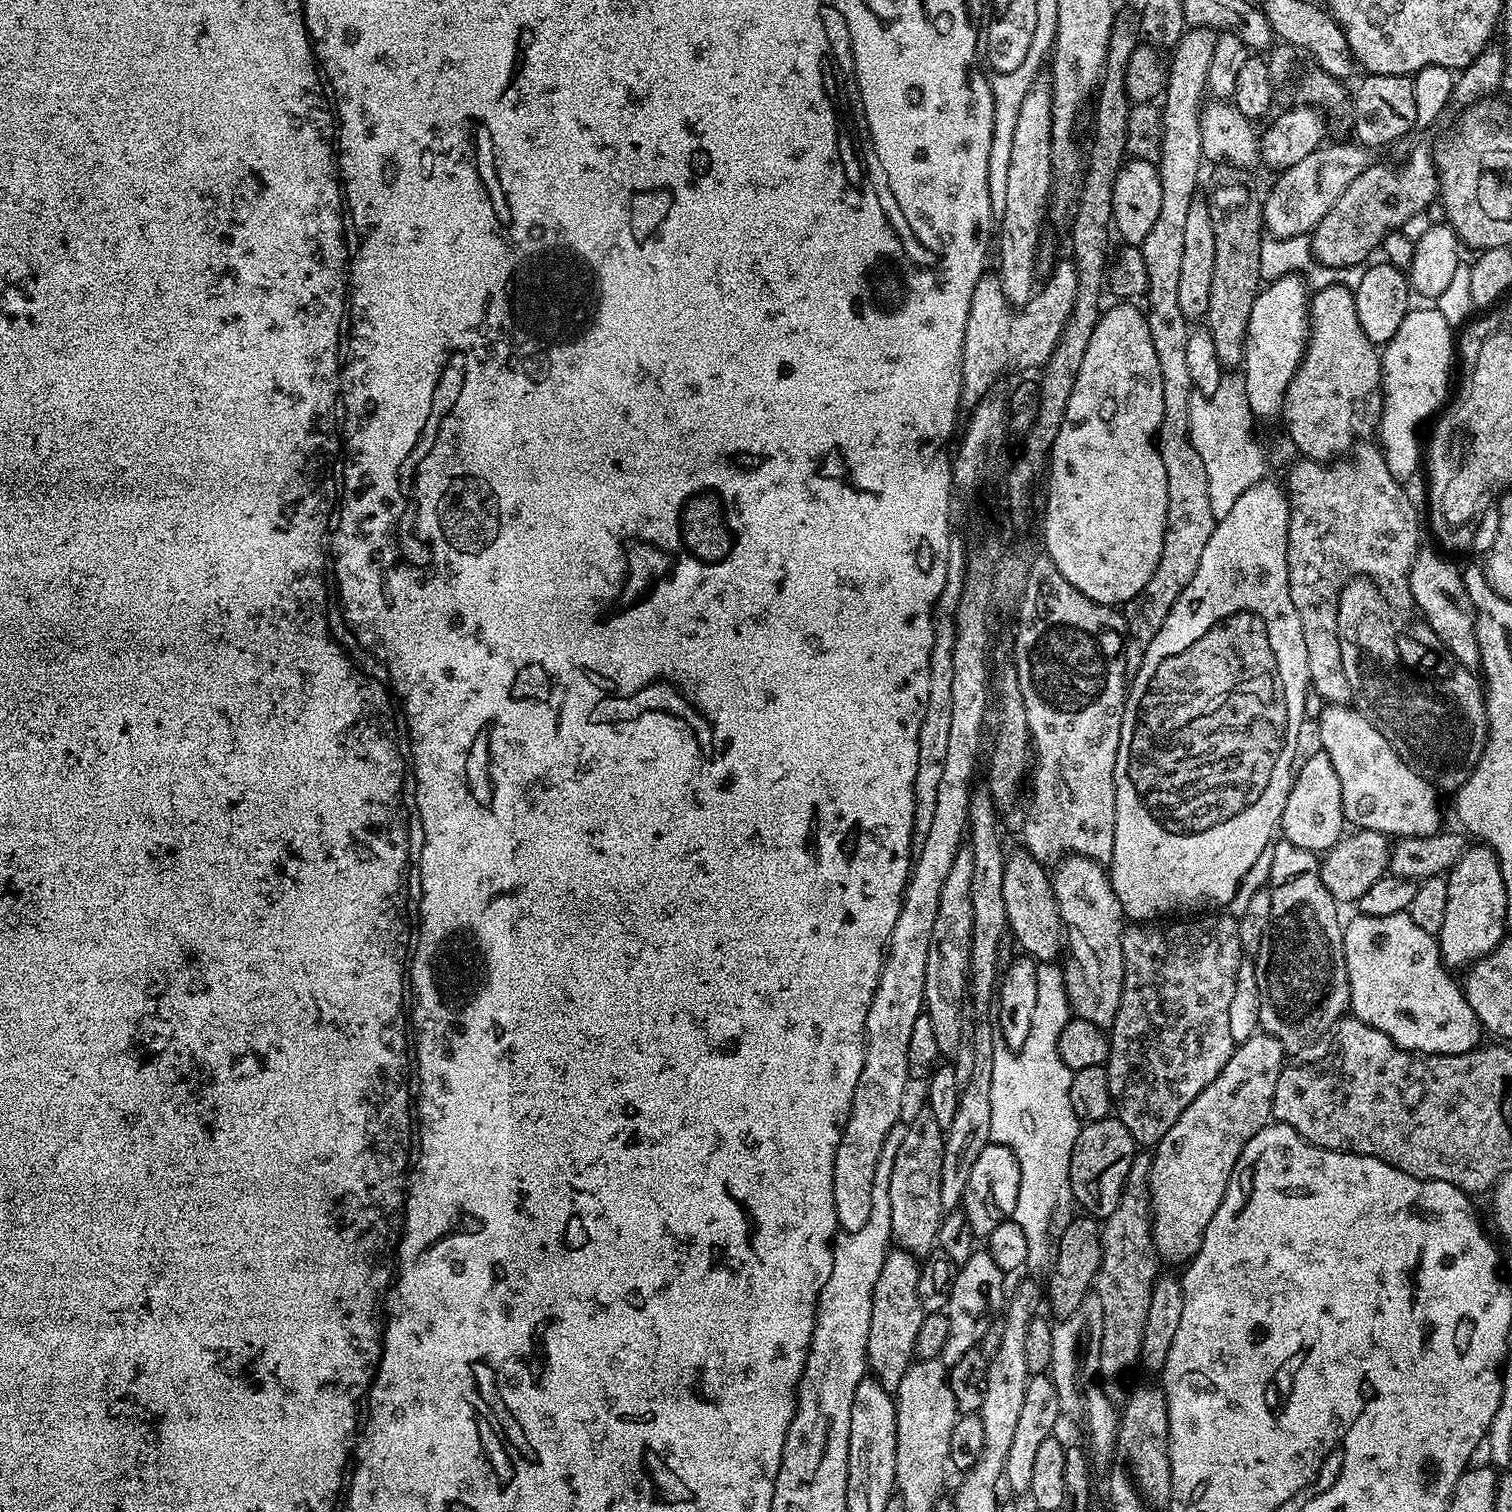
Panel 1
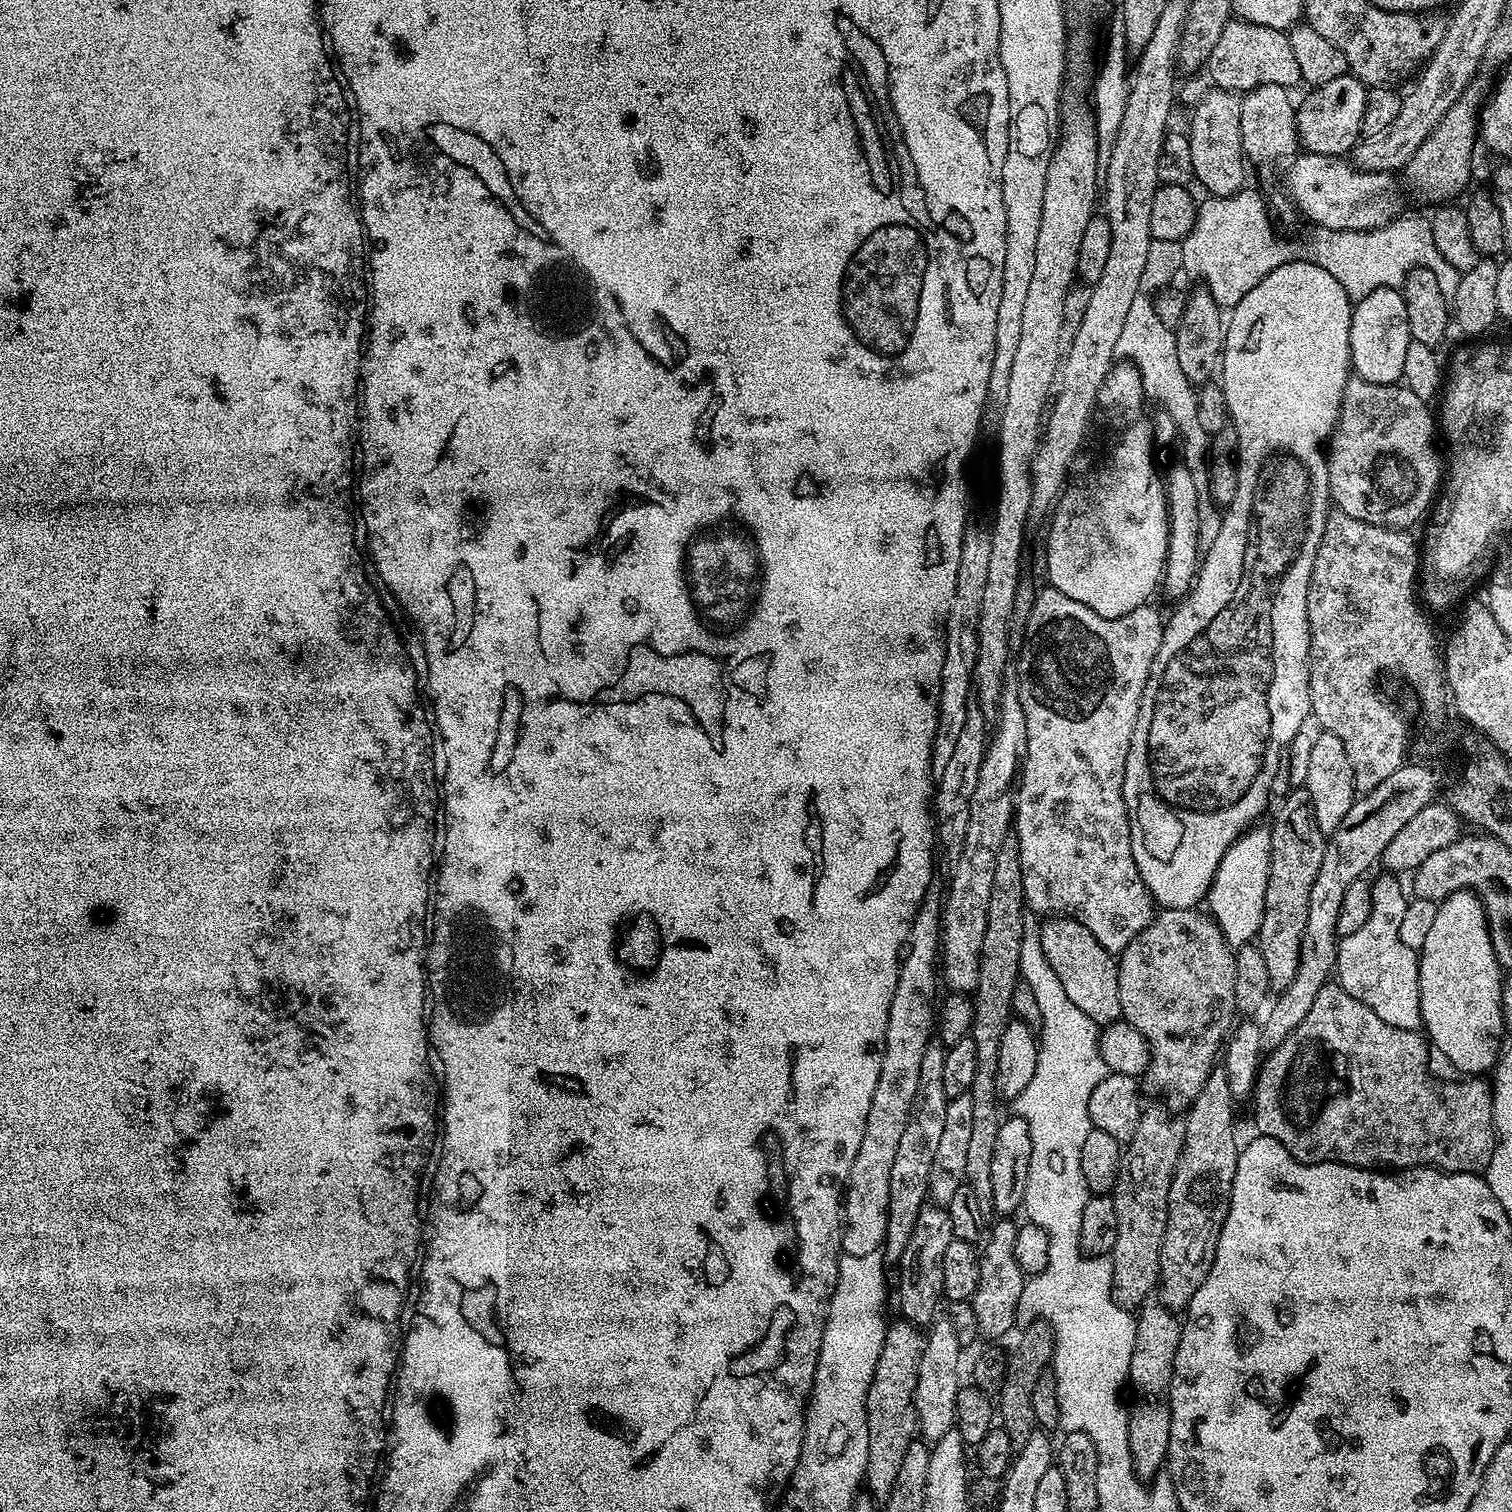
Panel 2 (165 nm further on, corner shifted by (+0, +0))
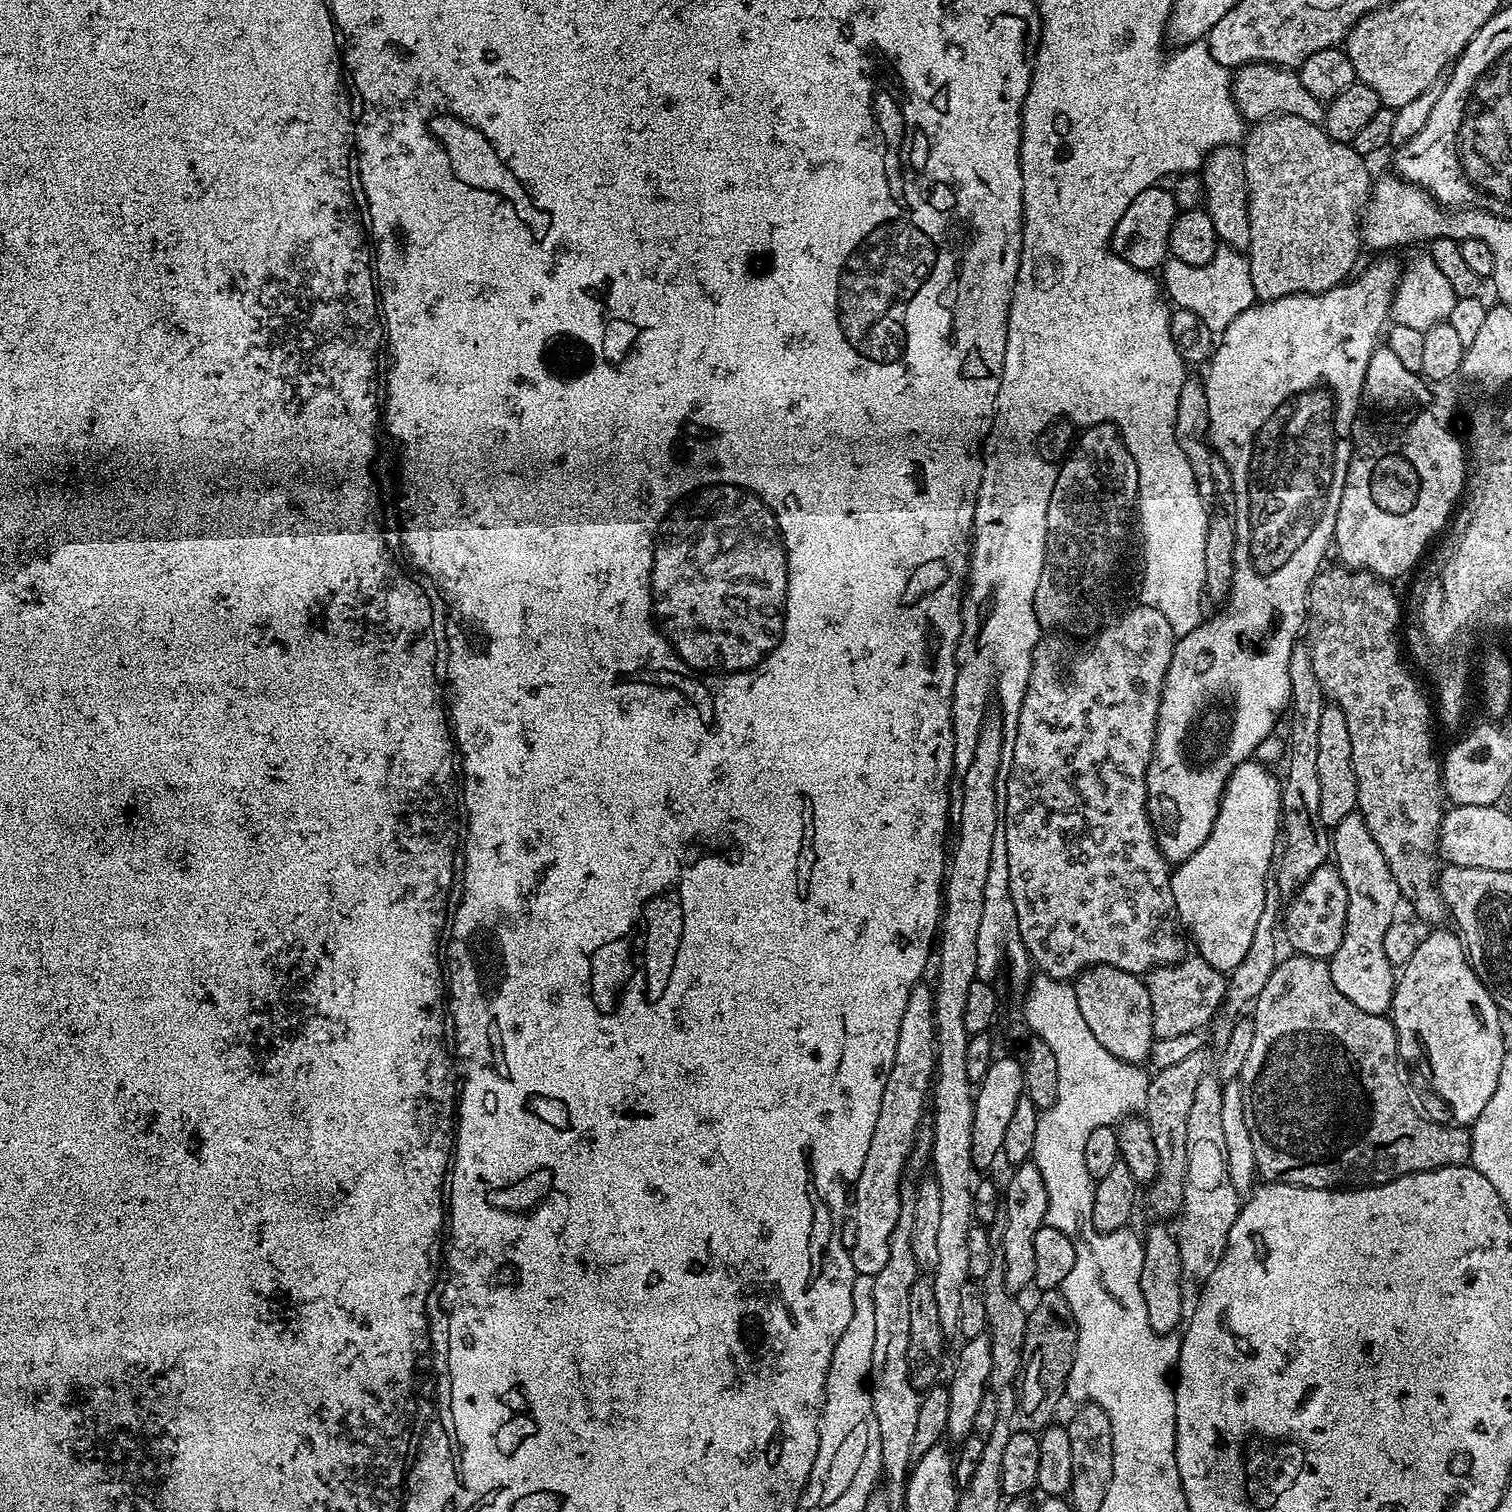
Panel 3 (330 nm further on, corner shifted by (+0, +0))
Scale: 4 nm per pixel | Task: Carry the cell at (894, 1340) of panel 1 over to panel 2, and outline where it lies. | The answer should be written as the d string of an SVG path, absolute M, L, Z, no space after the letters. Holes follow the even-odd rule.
M903 1318L889 1323L884 1330L882 1354L878 1354L878 1366L874 1366L874 1378L866 1394L866 1430L868 1431L868 1469L863 1483L873 1500L883 1502L894 1490L894 1478L902 1467L910 1442L917 1439L916 1387L918 1386L918 1362L922 1362L922 1350L926 1336L915 1324Z

